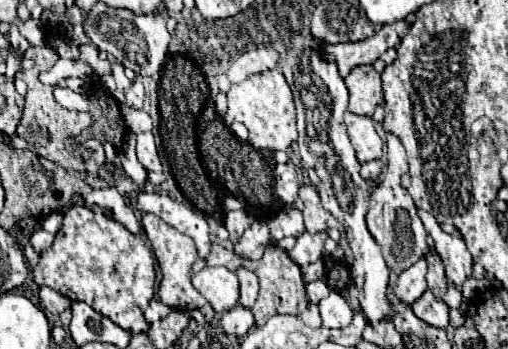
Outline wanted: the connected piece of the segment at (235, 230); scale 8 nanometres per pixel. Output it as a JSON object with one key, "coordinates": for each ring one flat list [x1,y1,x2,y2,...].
{"coordinates":[[245,210,227,212,225,226,227,226,227,230,229,230,229,240,231,240,231,242,237,242,237,238,241,238,241,234,243,234,254,221,254,217]]}

